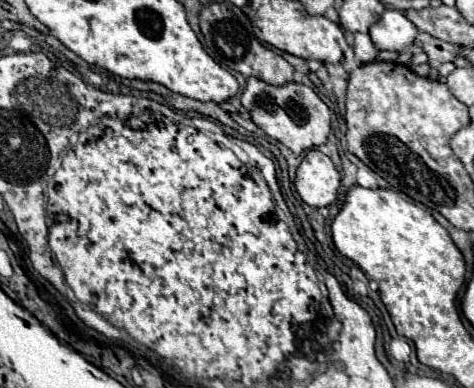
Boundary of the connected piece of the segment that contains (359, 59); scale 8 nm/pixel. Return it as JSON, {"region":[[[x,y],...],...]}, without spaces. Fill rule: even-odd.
{"region":[[[355,33],[353,47],[355,61],[358,65],[374,61],[378,53],[378,50],[375,48],[375,45],[373,45],[368,33]]]}

